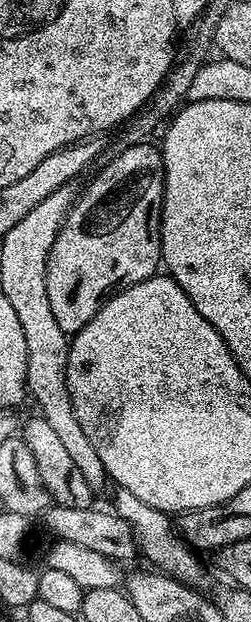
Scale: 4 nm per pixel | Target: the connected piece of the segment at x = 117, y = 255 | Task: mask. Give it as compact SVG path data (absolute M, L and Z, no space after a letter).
M150 144L129 147L112 163L94 173L90 186L77 194L52 243L46 264L48 304L52 306L56 323L60 323L60 331L68 335L82 330L123 283L135 285L159 272L162 265L162 204L166 172L161 148Z

